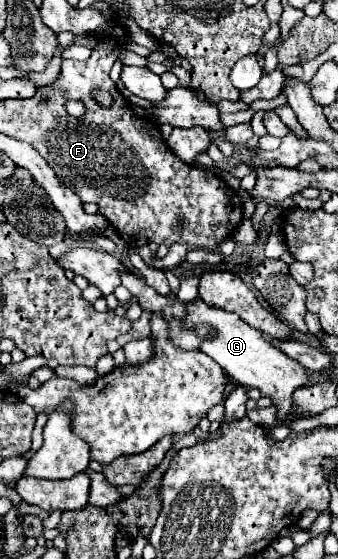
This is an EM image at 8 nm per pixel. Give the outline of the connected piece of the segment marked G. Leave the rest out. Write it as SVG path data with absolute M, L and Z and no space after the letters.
M197 299L195 303L189 303L187 317L183 319L183 325L187 329L193 329L197 325L213 327L215 329L215 337L203 341L201 343L201 351L207 353L213 361L217 361L221 365L221 369L229 377L233 377L241 385L257 387L261 391L261 395L269 397L273 401L273 405L277 407L277 419L279 421L287 421L287 423L293 421L291 395L293 395L295 389L307 385L307 379L309 379L305 369L295 359L287 357L283 351L273 347L271 341L267 337L263 337L261 331L249 327L237 315L221 311L221 309L215 309L215 307L209 307L201 299Z

